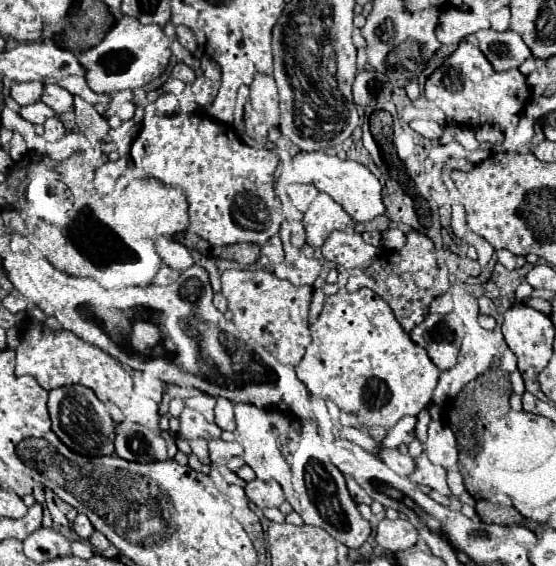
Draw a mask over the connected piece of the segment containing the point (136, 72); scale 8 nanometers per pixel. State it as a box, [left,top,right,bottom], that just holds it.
[78,16,172,94]

